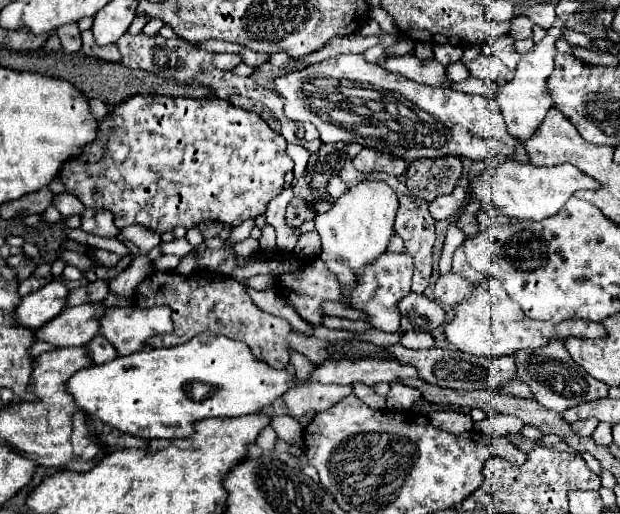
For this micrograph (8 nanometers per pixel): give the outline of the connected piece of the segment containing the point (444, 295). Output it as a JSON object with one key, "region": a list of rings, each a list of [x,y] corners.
{"region":[[[454,273],[442,275],[434,285],[436,299],[444,305],[450,305],[450,307],[454,303],[460,303],[462,299],[466,299],[466,295],[470,295],[470,291],[472,291],[472,283],[454,275]]]}

